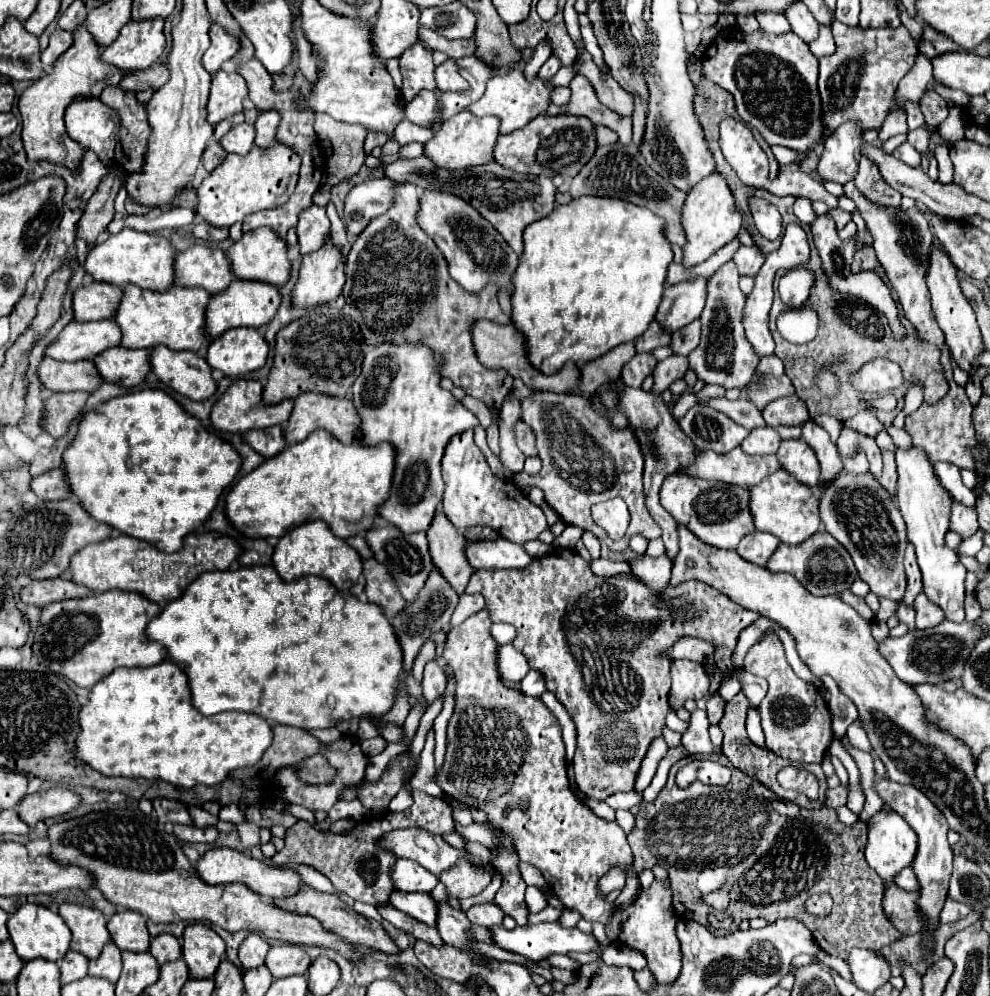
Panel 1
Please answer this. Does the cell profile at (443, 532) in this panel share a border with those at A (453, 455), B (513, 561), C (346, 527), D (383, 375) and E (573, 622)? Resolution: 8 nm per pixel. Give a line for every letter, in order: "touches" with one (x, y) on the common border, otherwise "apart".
A: touches (450, 521)
B: touches (466, 557)
C: apart
D: touches (433, 516)
E: touches (468, 581)

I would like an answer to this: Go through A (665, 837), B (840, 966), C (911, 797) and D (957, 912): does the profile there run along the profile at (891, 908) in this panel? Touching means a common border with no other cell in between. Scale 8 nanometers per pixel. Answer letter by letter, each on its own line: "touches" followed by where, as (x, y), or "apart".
A: touches (885, 912)
B: apart
C: touches (918, 911)
D: apart

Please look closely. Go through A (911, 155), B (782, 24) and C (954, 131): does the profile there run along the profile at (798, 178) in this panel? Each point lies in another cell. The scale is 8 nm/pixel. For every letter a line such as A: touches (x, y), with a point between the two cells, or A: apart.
A: apart
B: apart
C: apart

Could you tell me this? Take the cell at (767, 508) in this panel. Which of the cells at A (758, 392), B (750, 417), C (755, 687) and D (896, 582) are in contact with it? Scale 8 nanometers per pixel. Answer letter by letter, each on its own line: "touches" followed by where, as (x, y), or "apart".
A: apart
B: apart
C: apart
D: touches (818, 511)

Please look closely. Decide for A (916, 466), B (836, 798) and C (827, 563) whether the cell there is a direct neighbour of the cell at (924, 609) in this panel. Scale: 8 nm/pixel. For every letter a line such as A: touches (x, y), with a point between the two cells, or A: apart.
A: touches (935, 603)
B: apart
C: apart

